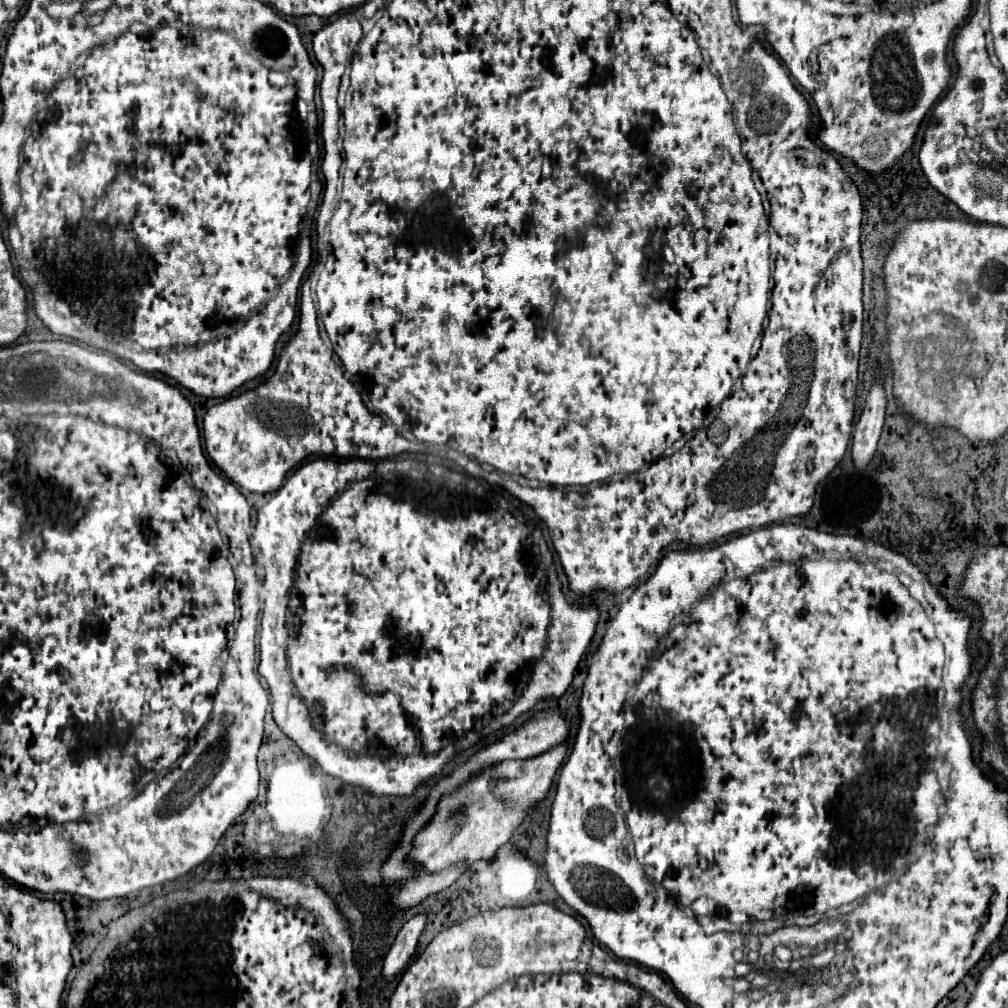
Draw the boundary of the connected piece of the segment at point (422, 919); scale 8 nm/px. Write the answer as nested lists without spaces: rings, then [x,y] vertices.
[[[418,914],[402,926],[402,930],[396,936],[396,942],[392,944],[390,952],[384,958],[384,968],[382,968],[382,980],[384,982],[394,982],[402,974],[404,966],[408,964],[410,956],[416,950],[418,936],[424,930],[424,924],[426,924],[426,916]]]

